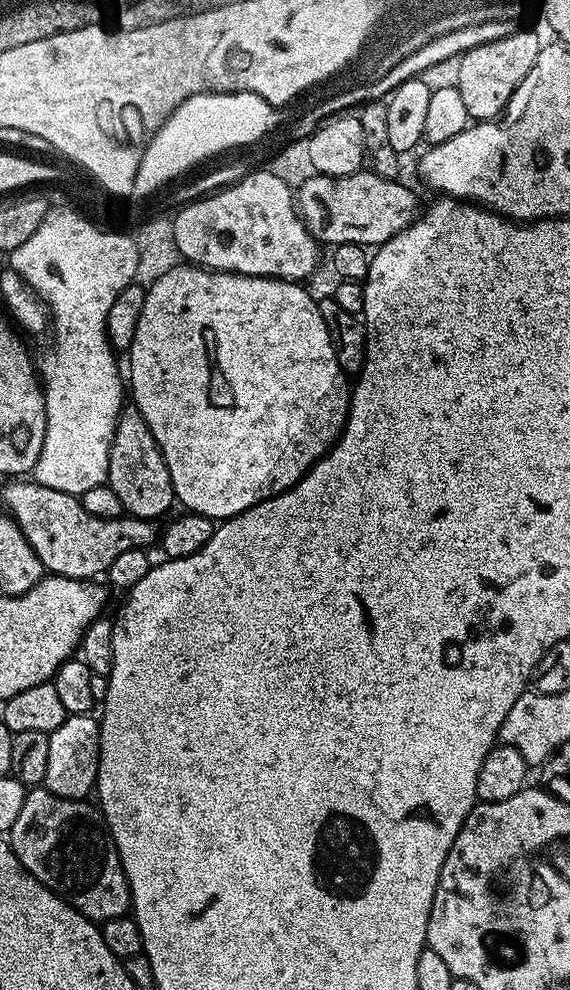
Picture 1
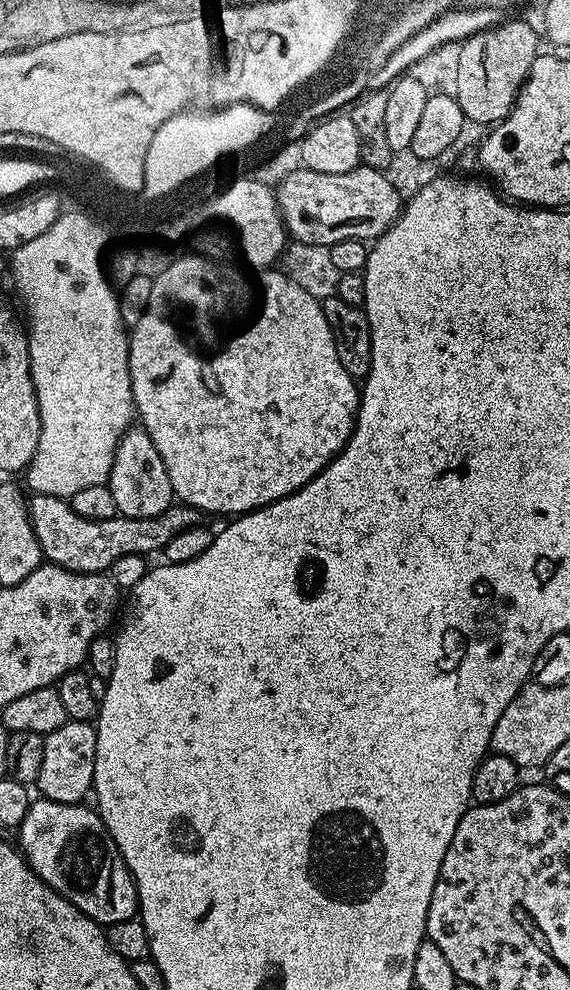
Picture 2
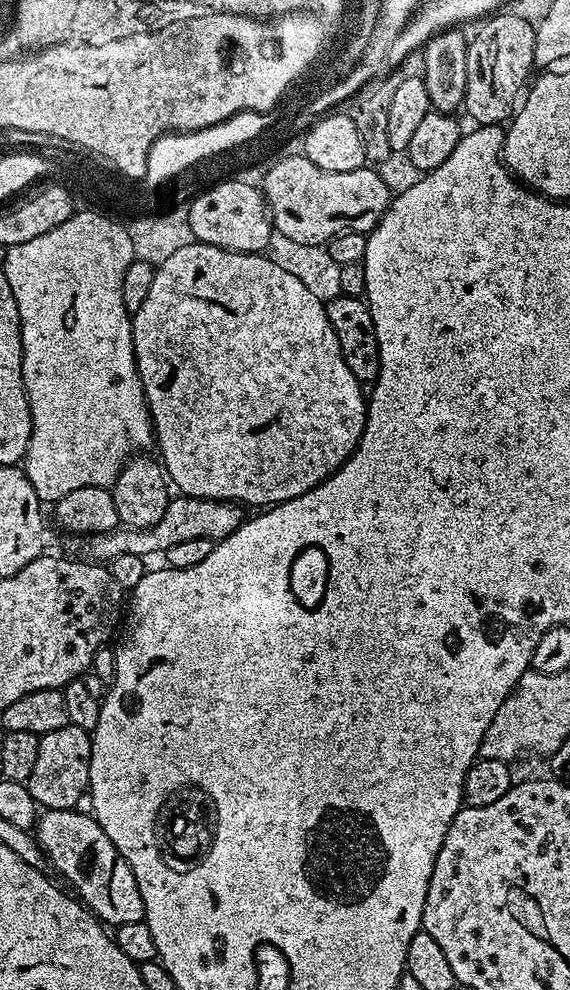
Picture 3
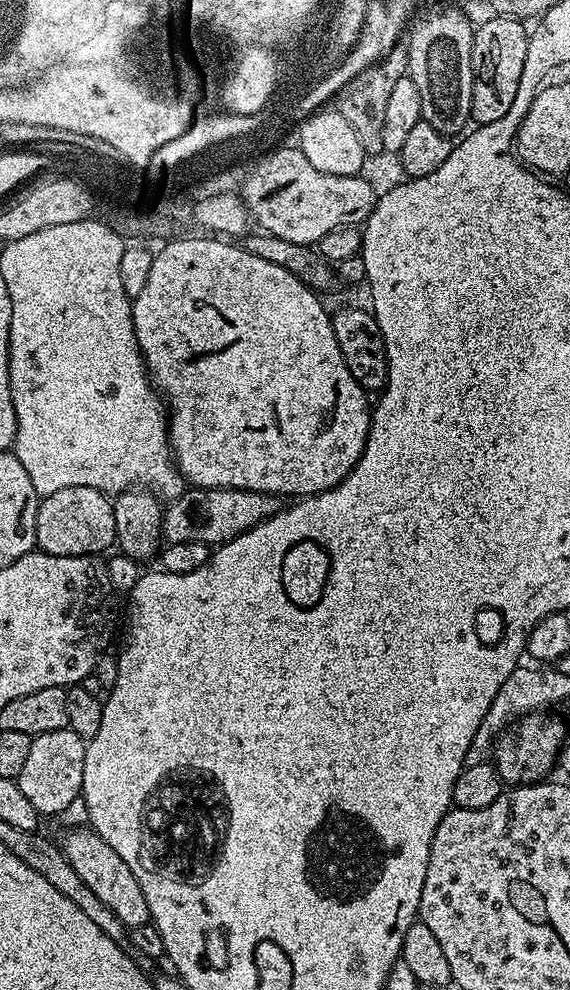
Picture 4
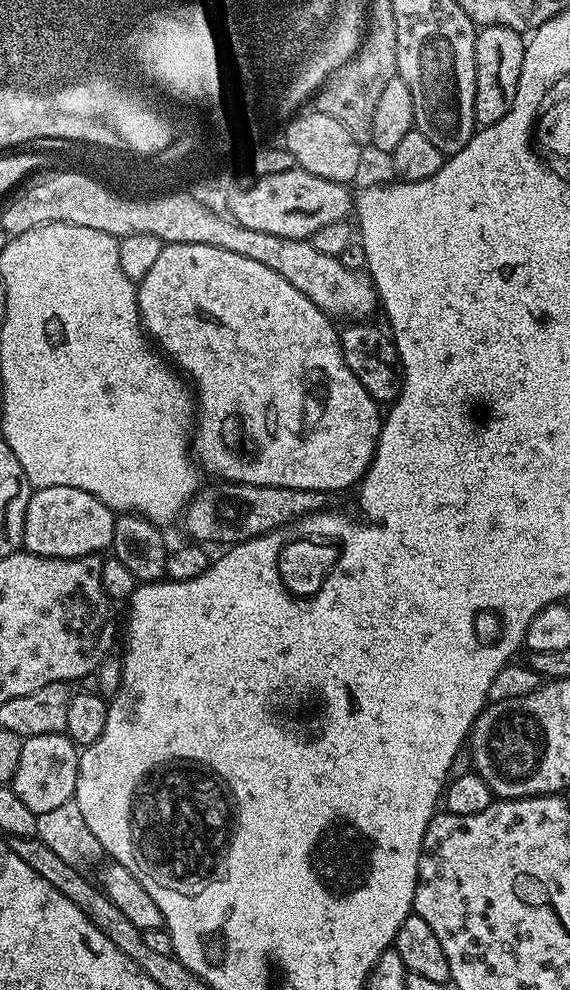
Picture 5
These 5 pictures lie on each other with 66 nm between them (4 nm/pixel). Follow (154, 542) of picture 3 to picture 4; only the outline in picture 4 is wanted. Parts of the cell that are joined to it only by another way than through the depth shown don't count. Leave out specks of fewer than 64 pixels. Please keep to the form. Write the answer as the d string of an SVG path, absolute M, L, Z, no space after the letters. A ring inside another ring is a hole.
M233 488L187 489L172 505L164 508L163 539L168 544L178 542L202 542L209 546L219 546L238 538L246 530L269 520L282 507L281 497L268 492L251 492Z

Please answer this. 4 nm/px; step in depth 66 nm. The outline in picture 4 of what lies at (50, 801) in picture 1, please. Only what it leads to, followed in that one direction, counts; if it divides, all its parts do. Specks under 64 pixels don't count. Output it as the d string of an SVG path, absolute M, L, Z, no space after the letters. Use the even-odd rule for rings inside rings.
M72 826L67 829L68 832L62 839L62 847L66 858L70 862L70 866L74 866L74 871L81 876L82 882L86 882L86 886L90 886L90 890L94 890L94 894L106 906L110 906L110 910L114 910L114 914L118 914L118 918L123 922L124 927L131 930L149 923L148 907L146 906L146 898L142 894L142 890L138 886L138 878L134 878L134 874L130 870L130 866L126 862L122 862L122 858L118 858L118 854L114 854L111 846L106 846L106 842L102 842L102 838L93 832L88 826Z

